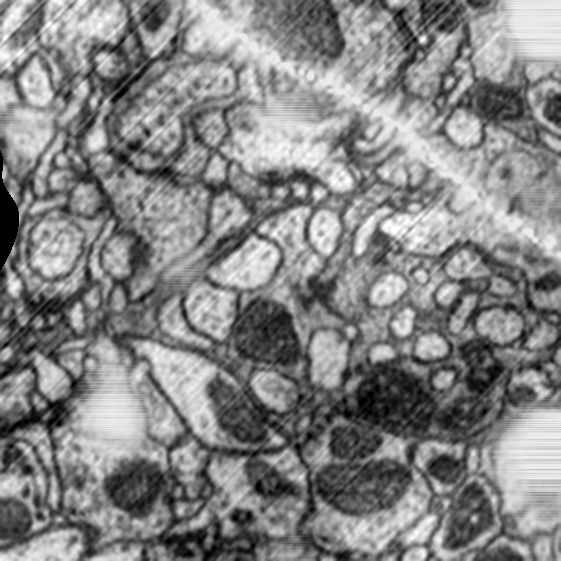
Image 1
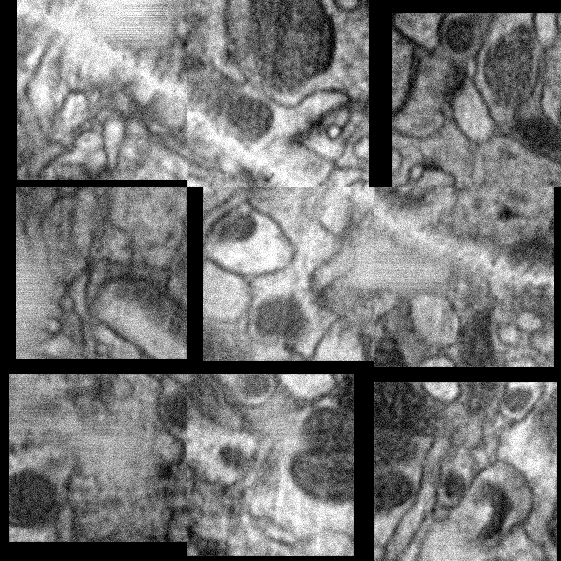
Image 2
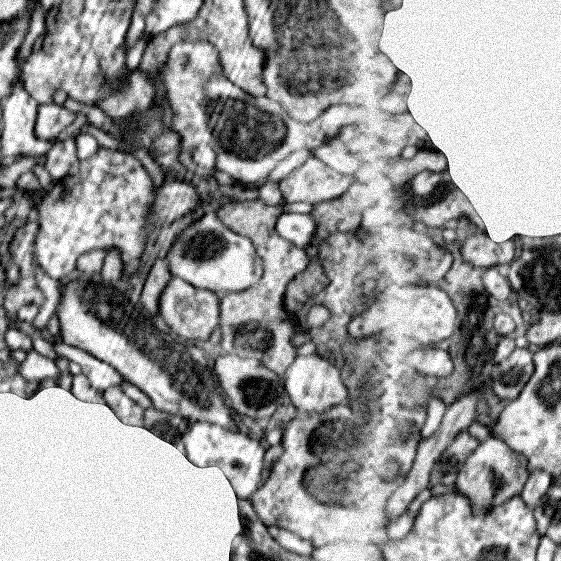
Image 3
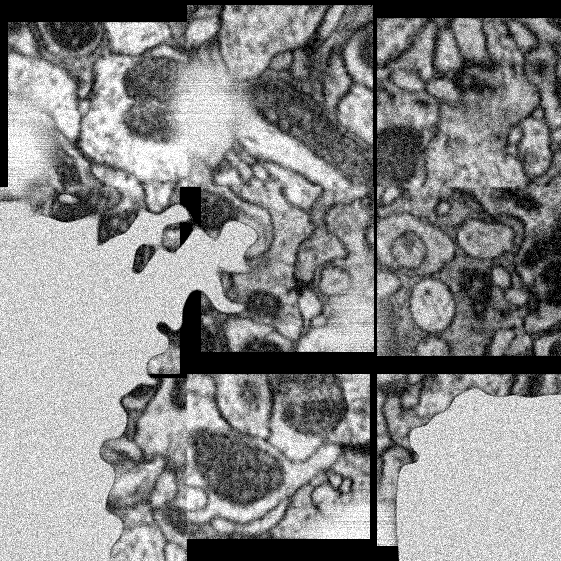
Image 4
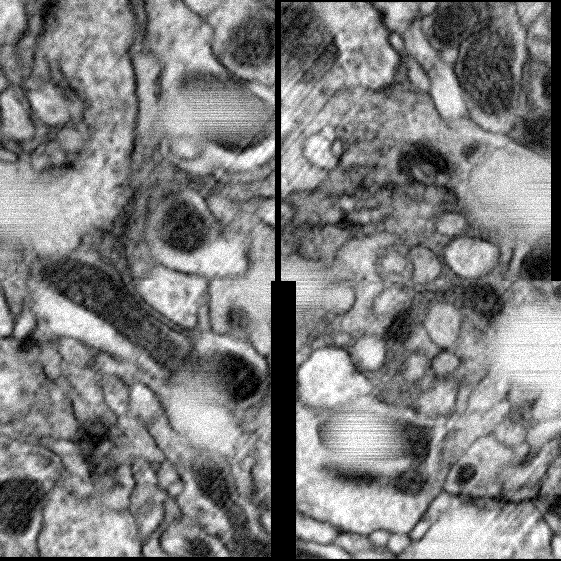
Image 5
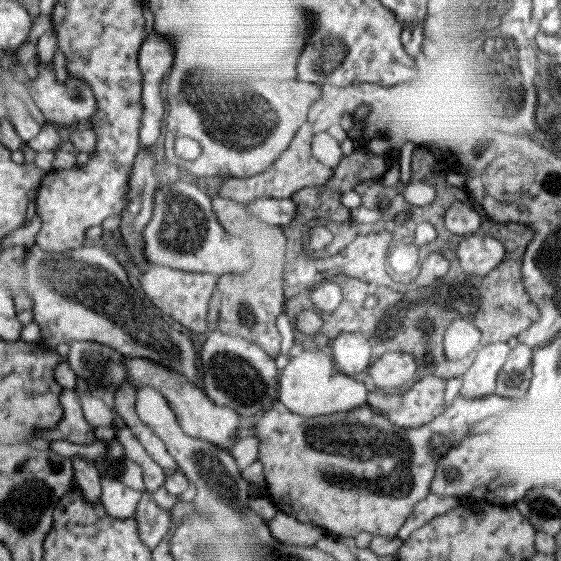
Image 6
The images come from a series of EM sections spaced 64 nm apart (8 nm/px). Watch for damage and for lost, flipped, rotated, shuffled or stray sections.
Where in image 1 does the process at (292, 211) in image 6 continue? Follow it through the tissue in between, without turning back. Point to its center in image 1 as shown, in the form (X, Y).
(325, 227)

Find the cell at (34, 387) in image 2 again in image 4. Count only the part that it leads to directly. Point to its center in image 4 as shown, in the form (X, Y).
(419, 57)

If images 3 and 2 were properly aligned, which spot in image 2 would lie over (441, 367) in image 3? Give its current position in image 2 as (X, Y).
(448, 390)

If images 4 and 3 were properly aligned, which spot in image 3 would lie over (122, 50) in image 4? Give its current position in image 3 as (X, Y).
(302, 413)

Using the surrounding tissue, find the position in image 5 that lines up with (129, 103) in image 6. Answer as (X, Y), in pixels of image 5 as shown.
(123, 103)

